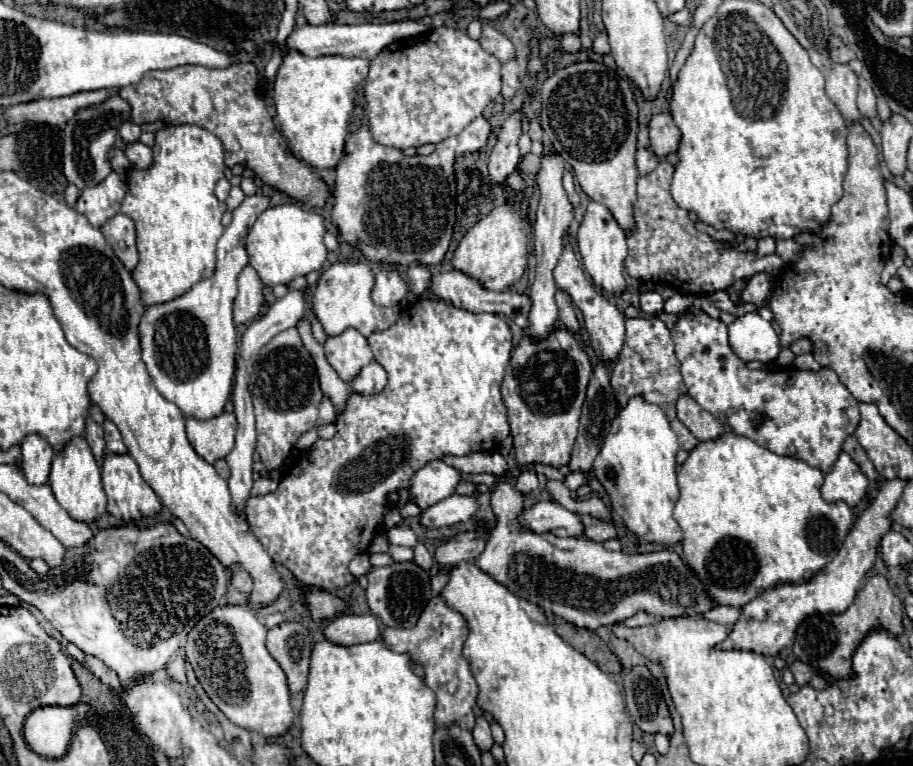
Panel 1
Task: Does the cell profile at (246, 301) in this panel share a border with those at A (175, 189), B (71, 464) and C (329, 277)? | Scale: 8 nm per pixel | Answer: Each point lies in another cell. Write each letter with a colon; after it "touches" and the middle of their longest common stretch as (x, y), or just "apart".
A: apart
B: apart
C: apart

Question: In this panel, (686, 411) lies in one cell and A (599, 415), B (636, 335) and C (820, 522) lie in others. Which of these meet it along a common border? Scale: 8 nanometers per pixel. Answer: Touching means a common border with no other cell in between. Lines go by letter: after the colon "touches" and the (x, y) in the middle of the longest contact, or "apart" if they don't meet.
A: apart
B: touches (676, 402)
C: touches (712, 438)

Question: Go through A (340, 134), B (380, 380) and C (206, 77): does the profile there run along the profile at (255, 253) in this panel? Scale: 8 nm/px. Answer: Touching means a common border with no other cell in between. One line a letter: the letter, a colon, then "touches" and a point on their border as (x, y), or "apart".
A: apart
B: apart
C: touches (306, 205)

